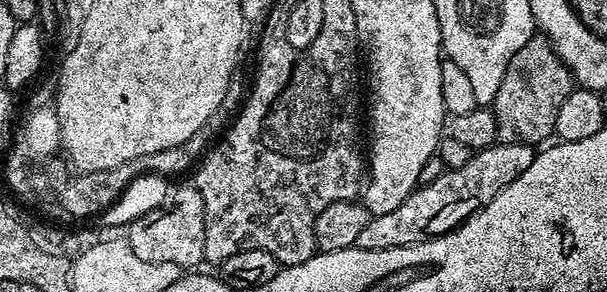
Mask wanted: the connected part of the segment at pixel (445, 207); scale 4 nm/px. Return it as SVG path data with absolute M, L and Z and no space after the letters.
M496 142L491 147L470 154L467 165L450 167L431 185L418 186L399 205L399 209L391 209L391 213L374 215L369 220L367 229L359 233L356 247L368 251L382 251L392 247L406 247L412 243L422 243L425 239L433 239L436 235L446 235L448 231L458 227L464 219L486 207L495 197L495 193L503 193L527 165L531 165L534 148L528 143Z

